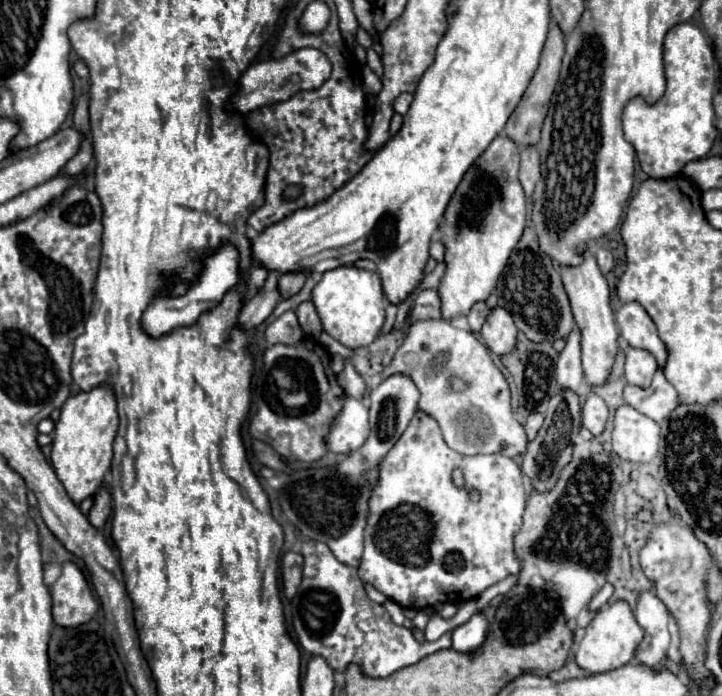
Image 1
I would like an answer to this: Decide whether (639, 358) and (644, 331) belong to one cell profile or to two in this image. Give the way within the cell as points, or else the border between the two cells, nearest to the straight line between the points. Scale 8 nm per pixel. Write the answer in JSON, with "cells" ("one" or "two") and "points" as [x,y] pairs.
{"cells":"two","points":[[625,346],[631,346],[650,351],[657,360],[658,368]]}

